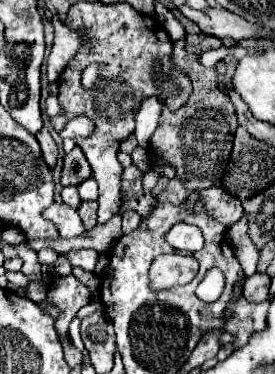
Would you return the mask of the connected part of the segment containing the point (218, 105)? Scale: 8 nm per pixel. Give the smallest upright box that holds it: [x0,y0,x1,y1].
[149,39,239,191]

